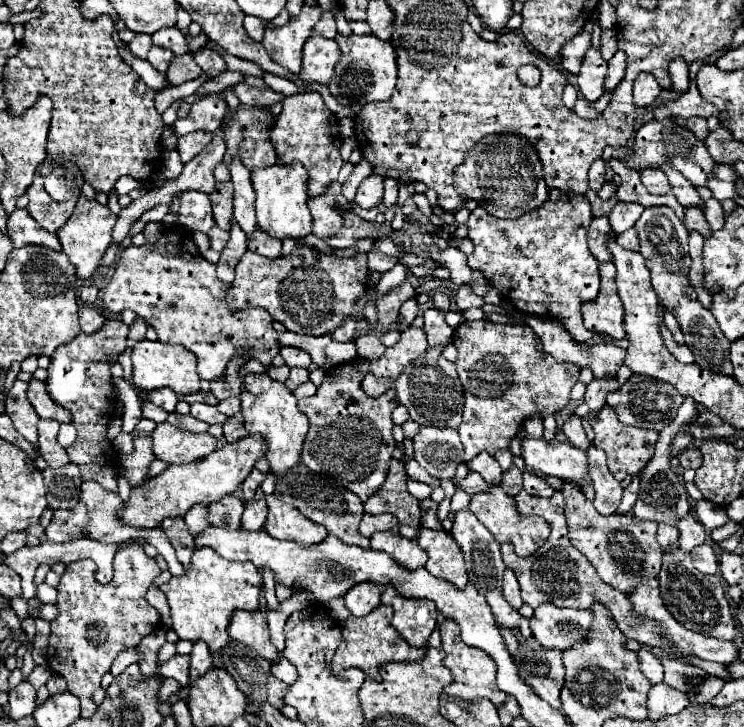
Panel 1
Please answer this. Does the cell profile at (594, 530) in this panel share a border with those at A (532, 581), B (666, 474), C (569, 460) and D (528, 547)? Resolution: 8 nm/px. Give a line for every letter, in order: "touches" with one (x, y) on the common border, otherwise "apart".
A: touches (583, 553)
B: touches (643, 519)
C: touches (572, 481)
D: apart

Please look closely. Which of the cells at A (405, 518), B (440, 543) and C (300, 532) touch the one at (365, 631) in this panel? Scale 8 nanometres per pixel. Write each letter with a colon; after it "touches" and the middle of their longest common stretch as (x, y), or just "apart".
A: apart
B: apart
C: apart

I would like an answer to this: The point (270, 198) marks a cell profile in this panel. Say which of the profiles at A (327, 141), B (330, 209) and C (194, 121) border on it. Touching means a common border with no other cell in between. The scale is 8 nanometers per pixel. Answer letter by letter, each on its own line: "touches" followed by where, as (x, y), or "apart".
A: touches (304, 168)
B: touches (310, 214)
C: apart

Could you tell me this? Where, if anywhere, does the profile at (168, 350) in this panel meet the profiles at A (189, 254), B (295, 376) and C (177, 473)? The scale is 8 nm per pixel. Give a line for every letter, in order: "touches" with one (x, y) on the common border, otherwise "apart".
A: touches (185, 349)
B: apart
C: apart

